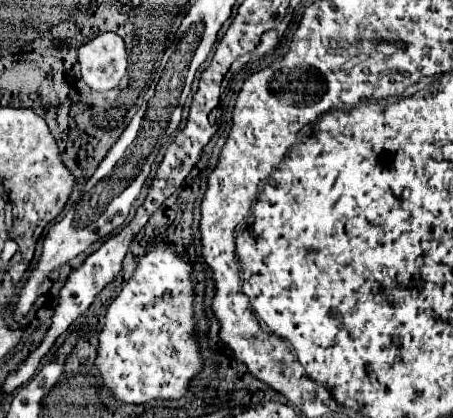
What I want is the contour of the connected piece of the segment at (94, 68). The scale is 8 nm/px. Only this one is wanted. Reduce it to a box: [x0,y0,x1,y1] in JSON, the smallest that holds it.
[79,32,127,92]

